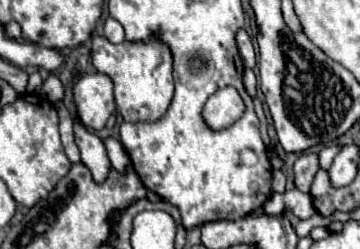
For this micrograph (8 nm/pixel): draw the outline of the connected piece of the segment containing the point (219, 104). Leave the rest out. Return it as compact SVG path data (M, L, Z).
M225 87L225 89L217 89L217 93L209 97L201 115L203 115L205 125L209 125L209 129L221 131L233 125L241 117L243 111L245 111L245 105L237 89Z

